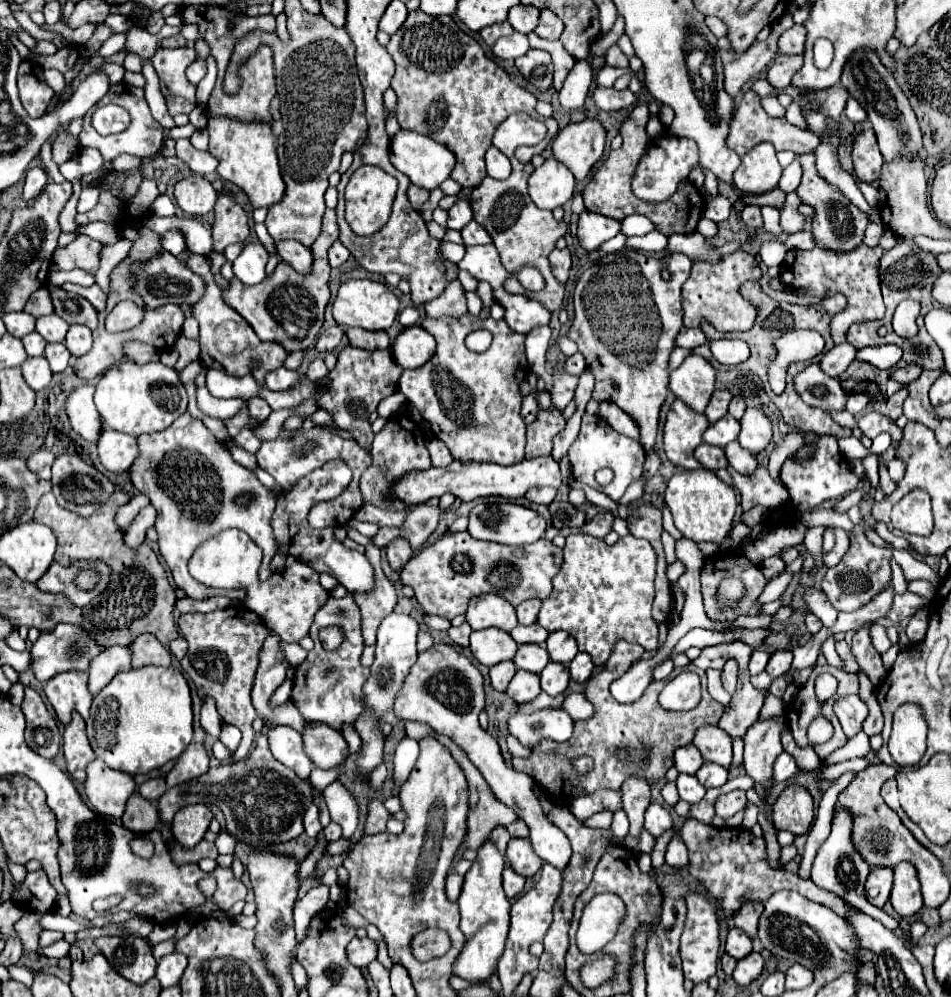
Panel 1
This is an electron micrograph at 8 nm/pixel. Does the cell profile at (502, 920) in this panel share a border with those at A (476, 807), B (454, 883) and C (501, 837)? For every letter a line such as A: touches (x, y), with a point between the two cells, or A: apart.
A: touches (482, 844)
B: touches (461, 888)
C: touches (496, 847)

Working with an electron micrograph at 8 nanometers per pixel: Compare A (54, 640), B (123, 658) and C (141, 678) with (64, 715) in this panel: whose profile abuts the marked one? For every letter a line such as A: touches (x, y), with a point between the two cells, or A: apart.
A: touches (66, 671)
B: touches (87, 685)
C: touches (90, 707)

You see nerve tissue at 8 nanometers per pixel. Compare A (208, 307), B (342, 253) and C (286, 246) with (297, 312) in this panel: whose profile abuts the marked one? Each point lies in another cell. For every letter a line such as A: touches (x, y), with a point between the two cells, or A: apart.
A: touches (250, 324)
B: touches (327, 256)
C: touches (299, 271)

